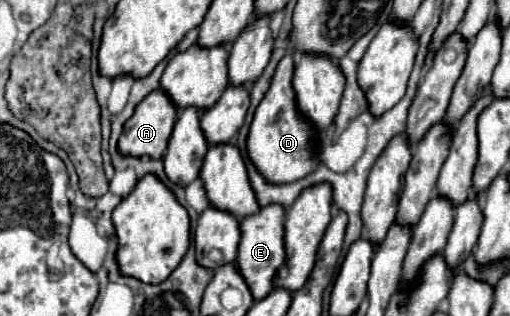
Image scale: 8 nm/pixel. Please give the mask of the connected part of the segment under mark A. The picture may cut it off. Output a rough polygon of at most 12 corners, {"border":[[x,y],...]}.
{"border":[[162,89],[138,103],[122,155],[162,157],[178,109]]}

